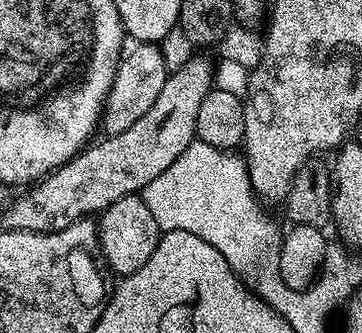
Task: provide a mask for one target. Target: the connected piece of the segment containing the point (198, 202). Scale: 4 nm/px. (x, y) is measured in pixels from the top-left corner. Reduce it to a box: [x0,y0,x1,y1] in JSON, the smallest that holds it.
[140,140,283,294]

